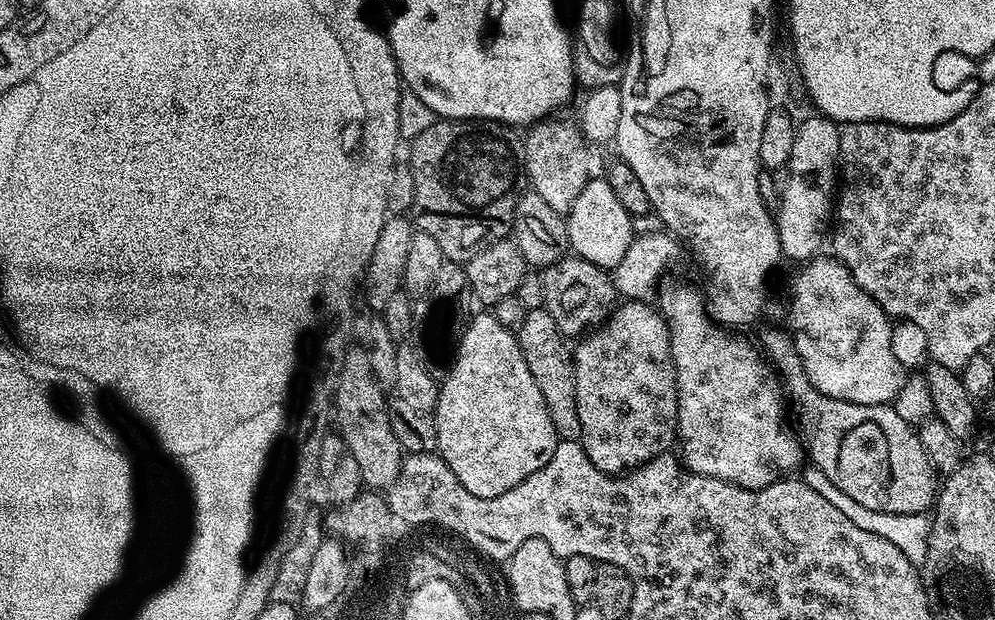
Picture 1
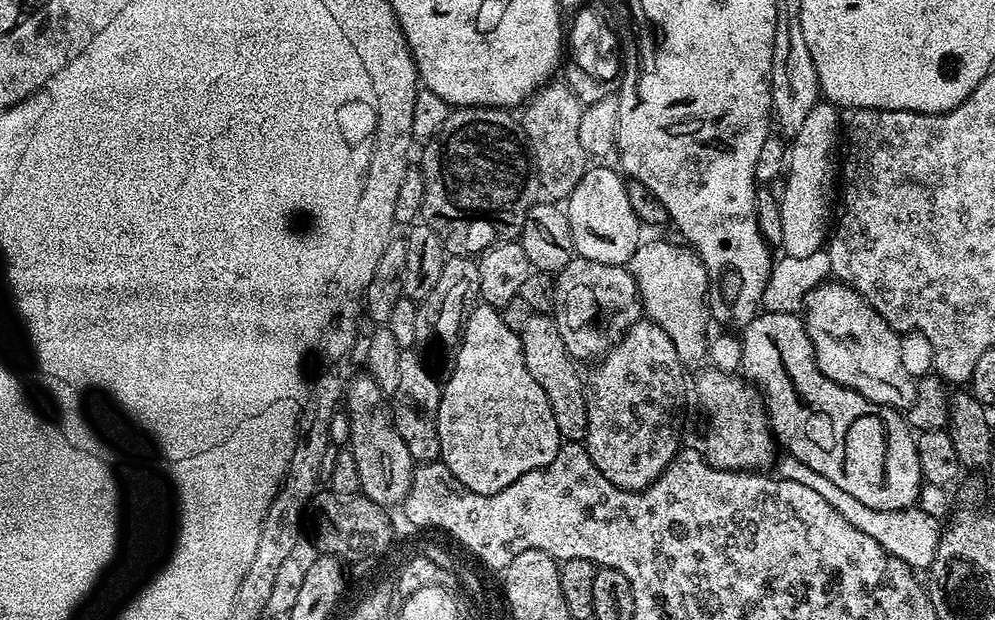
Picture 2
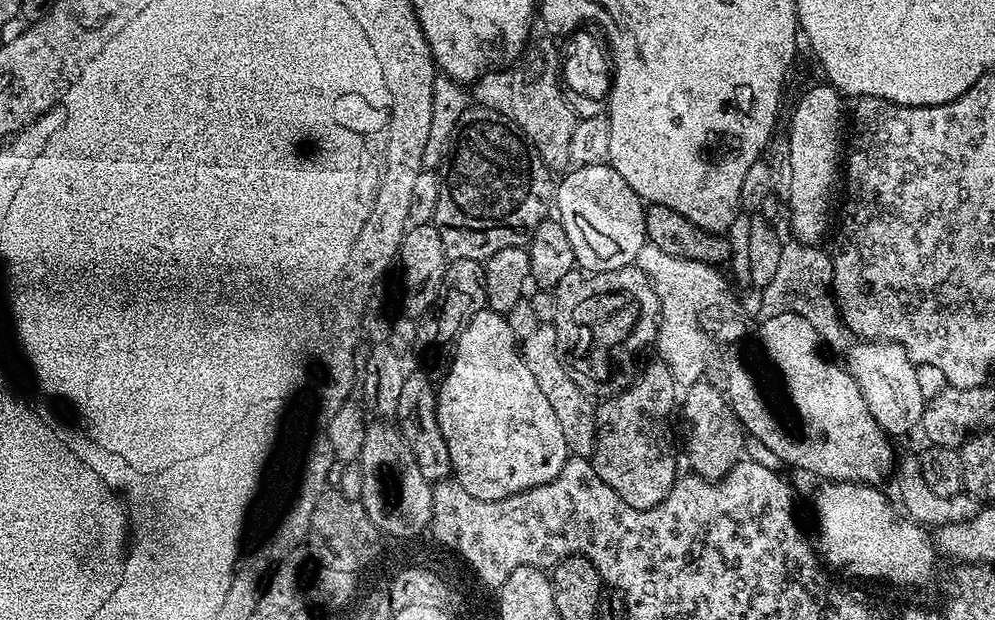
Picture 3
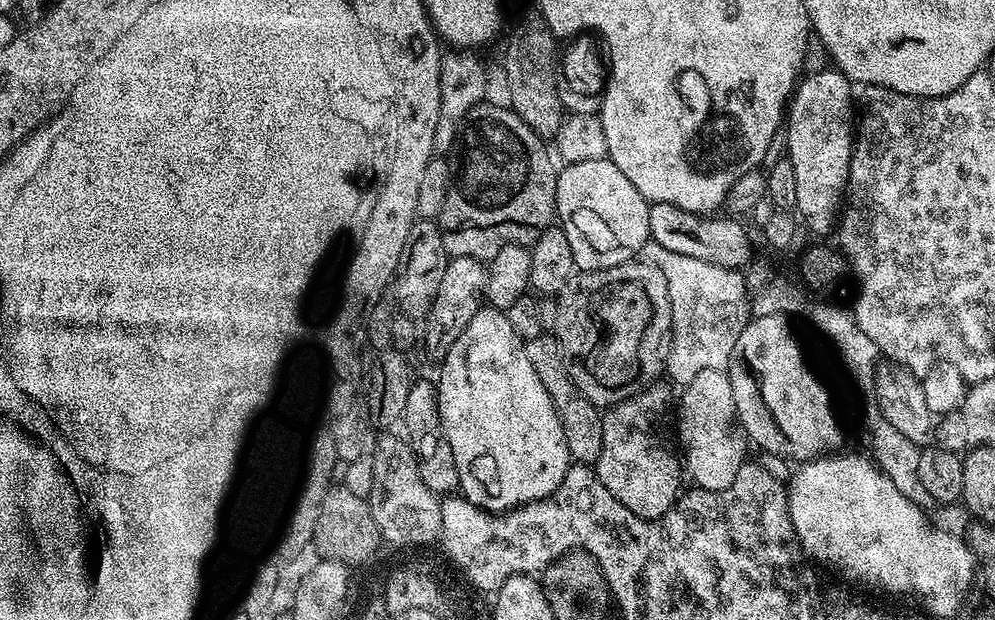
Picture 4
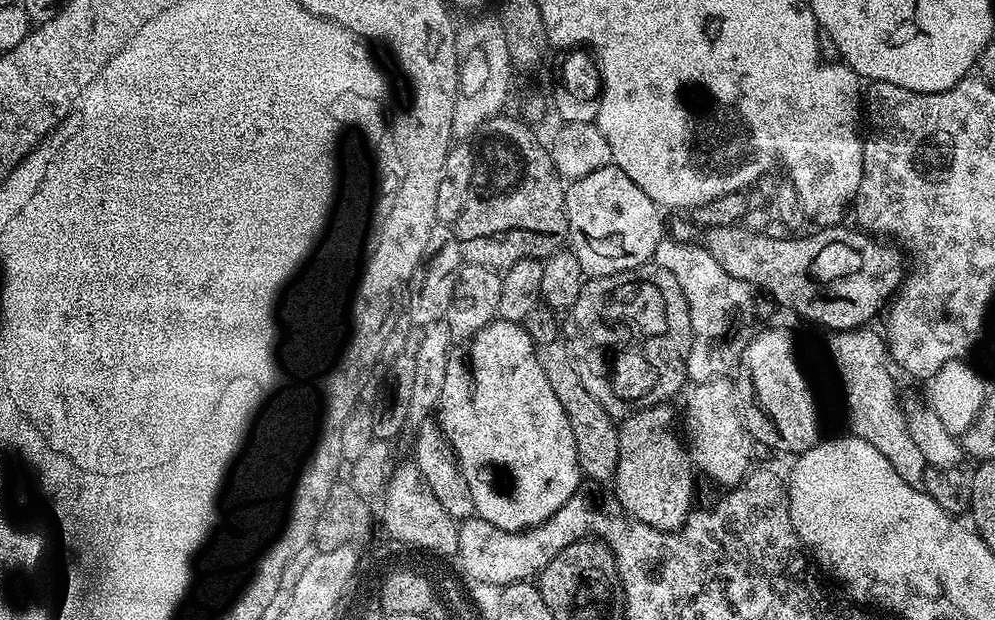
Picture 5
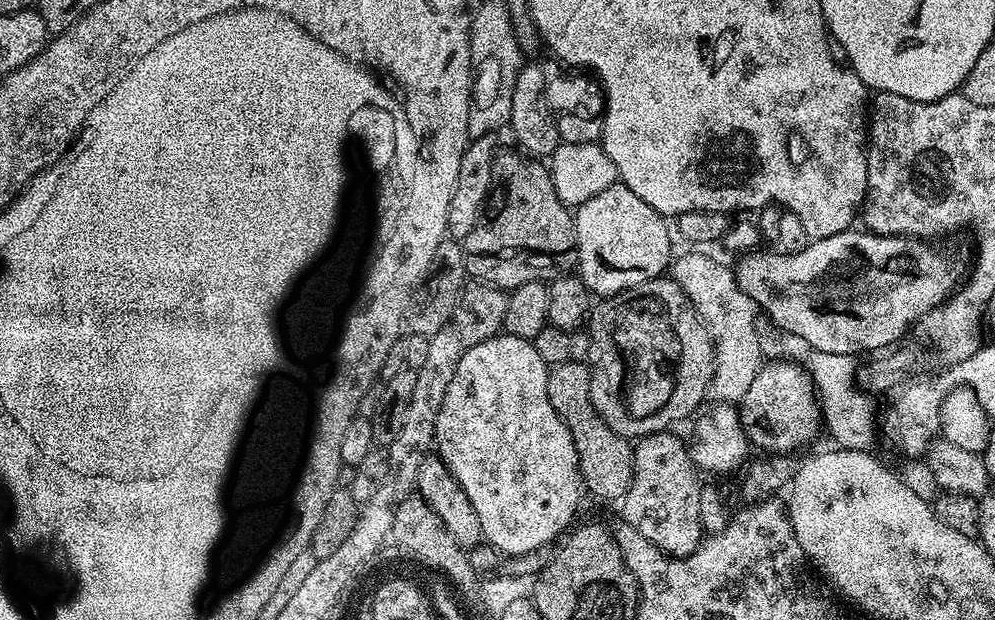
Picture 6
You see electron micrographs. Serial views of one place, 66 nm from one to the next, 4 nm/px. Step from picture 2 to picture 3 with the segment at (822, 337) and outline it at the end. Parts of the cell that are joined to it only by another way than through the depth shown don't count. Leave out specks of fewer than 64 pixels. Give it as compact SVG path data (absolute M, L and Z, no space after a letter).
M889 340L860 343L853 343L847 349L846 370L854 378L862 398L866 398L868 416L876 419L889 437L904 436L919 425L926 403L926 395L920 389L920 376L916 373L917 365L900 344L891 344Z

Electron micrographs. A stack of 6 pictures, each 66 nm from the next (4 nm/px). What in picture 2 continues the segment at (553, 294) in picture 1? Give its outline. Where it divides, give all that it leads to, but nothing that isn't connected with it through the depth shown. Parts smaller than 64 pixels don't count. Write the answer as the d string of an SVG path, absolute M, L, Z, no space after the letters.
M573 258L561 272L555 273L554 279L556 281L554 319L558 326L558 334L562 334L562 342L566 350L577 362L592 359L595 361L601 357L628 331L631 324L641 319L640 291L637 290L636 280L627 267Z

